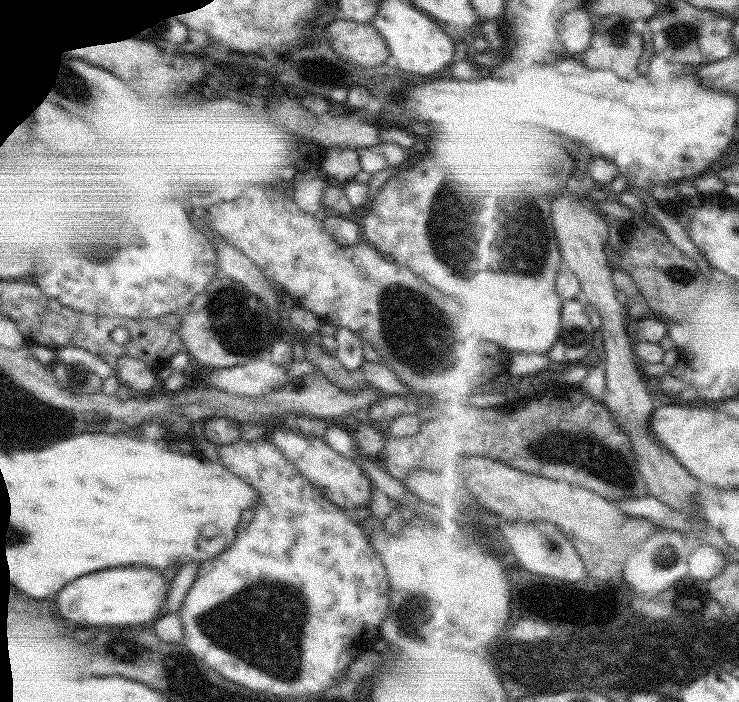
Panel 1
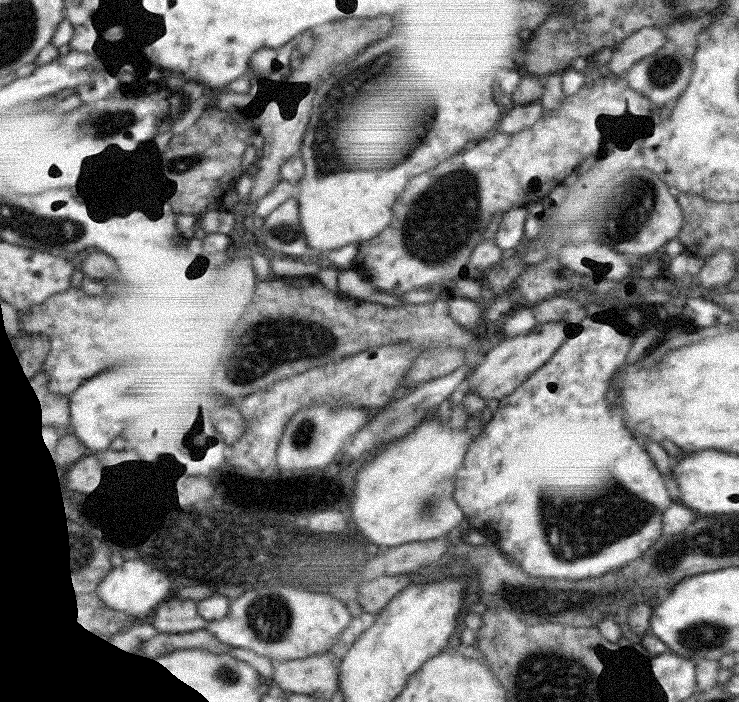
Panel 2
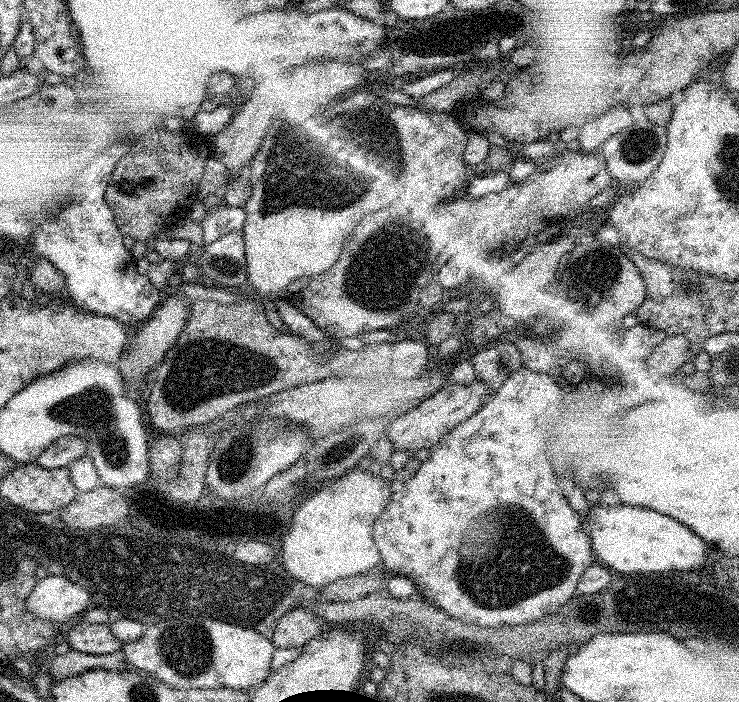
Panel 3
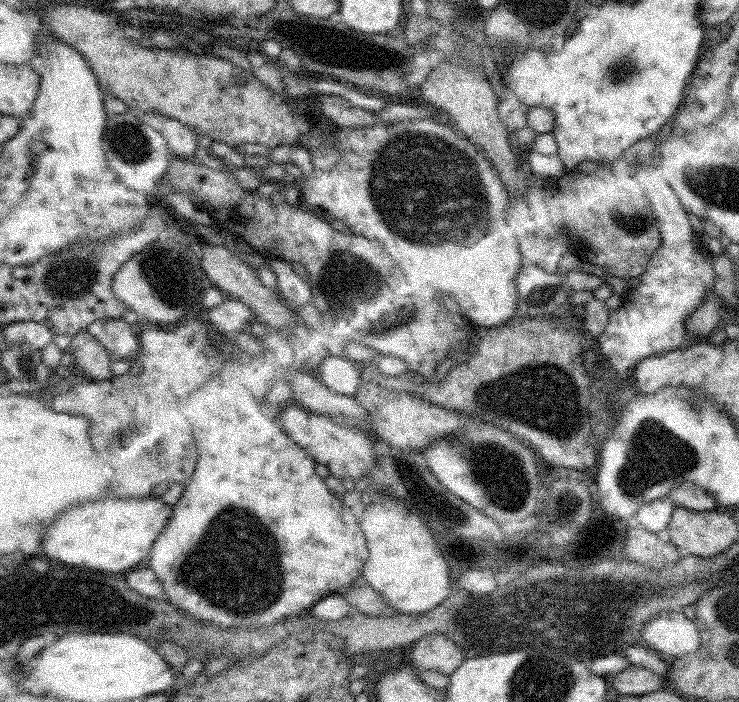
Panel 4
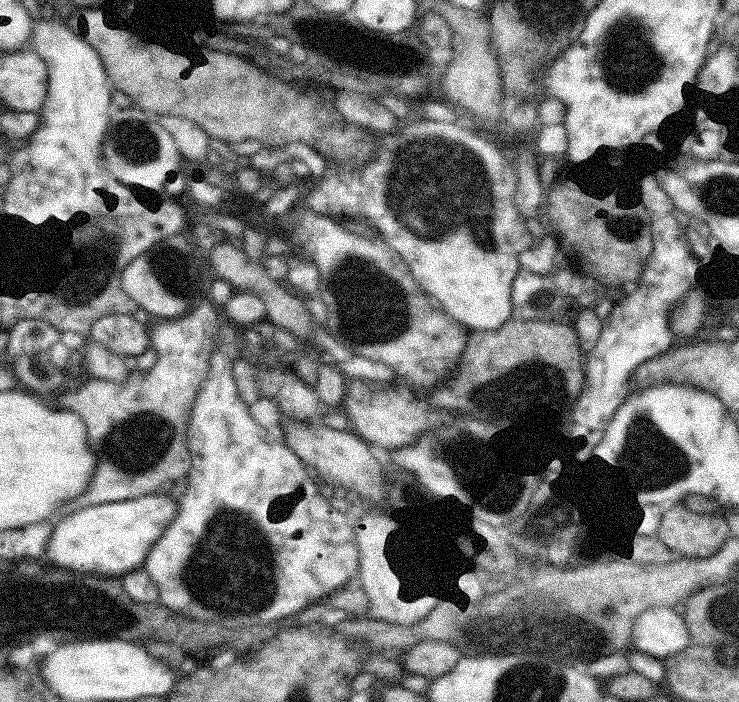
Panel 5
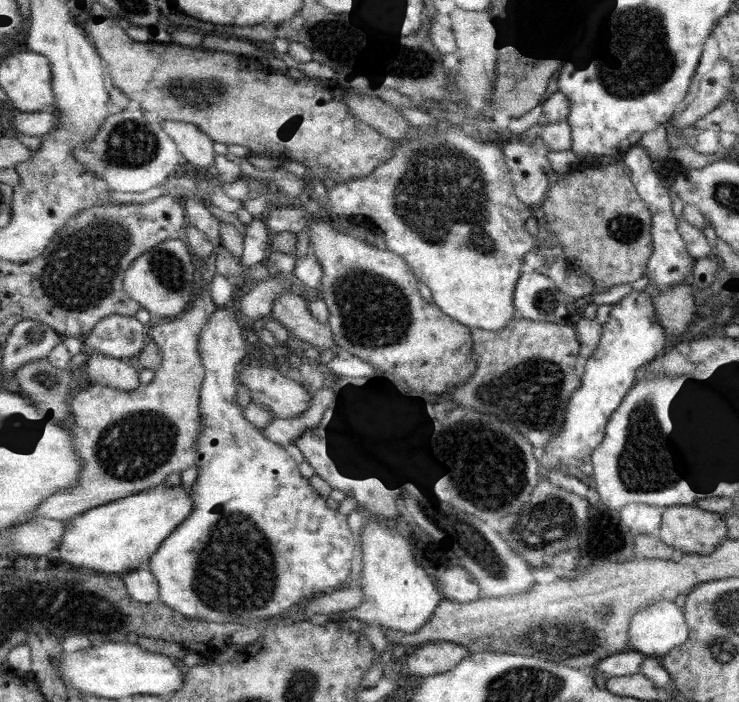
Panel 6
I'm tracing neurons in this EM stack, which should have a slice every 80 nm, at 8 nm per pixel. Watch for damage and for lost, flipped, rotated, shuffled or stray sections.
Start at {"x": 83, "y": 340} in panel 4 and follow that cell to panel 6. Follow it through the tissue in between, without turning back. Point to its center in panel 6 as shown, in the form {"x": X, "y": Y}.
{"x": 102, "y": 369}

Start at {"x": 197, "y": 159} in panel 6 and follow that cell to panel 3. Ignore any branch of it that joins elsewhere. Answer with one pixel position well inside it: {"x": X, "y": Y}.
{"x": 589, "y": 136}

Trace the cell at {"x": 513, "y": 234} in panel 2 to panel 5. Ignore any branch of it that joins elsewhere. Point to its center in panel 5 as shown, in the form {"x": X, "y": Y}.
{"x": 302, "y": 275}

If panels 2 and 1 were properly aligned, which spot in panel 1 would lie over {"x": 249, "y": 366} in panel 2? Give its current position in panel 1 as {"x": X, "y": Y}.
{"x": 609, "y": 475}

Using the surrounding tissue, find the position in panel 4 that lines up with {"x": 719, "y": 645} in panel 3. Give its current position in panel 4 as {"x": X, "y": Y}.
{"x": 12, "y": 636}

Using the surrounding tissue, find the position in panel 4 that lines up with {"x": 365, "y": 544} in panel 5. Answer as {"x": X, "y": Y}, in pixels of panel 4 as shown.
{"x": 373, "y": 540}

